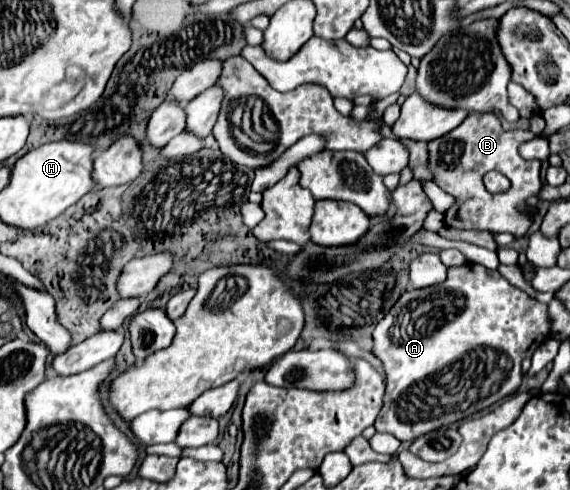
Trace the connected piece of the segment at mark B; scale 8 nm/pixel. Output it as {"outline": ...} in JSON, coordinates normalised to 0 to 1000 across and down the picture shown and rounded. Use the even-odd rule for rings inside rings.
{"outline":[[[853,231],[846,239],[825,235],[796,267],[754,288],[751,341],[761,361],[758,369],[775,390],[796,402],[796,418],[779,435],[779,459],[796,467],[853,467],[863,476],[902,476],[905,488],[923,480],[944,431],[937,418],[926,418],[926,406],[944,402],[951,386],[951,333],[916,324],[909,300],[937,280],[940,276],[933,267],[884,267],[877,243],[867,231]],[[856,349],[877,349],[881,357],[888,357],[898,373],[895,386],[877,398],[856,394],[846,373],[846,361]],[[916,422],[923,422],[923,435],[933,439],[923,443],[923,435],[916,435]]]}

